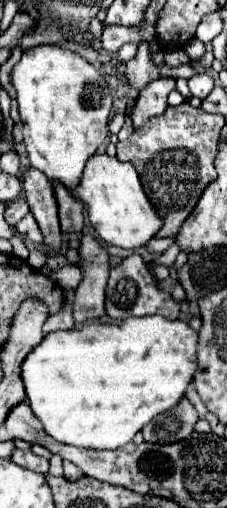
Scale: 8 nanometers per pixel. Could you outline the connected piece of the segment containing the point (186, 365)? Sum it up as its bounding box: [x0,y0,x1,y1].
[21,315,199,449]

